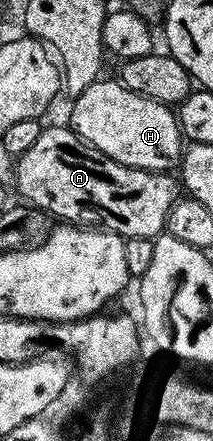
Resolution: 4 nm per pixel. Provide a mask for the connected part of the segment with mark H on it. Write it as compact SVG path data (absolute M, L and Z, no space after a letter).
M97 80L75 95L70 128L77 139L123 166L135 170L171 171L179 163L186 146L175 113L153 98L130 92L118 80L104 81Z

